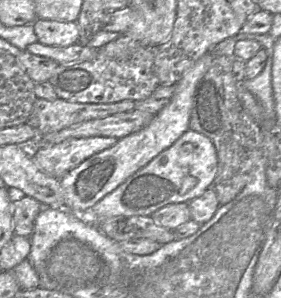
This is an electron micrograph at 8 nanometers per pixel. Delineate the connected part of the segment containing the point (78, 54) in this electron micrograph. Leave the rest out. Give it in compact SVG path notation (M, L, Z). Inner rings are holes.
M36 42L28 45L26 50L34 55L53 59L59 64L78 64L92 60L98 54L98 49L78 43L70 46L47 46Z

